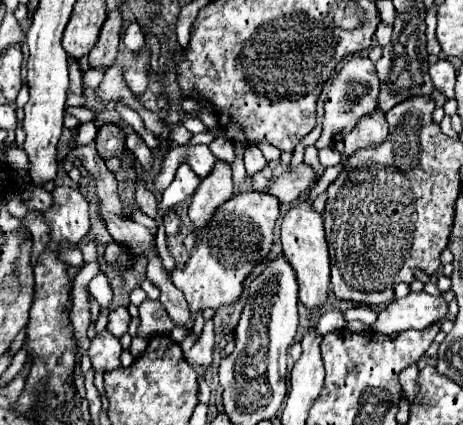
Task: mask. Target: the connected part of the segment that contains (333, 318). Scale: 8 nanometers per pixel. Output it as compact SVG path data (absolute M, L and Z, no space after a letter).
M326 312L326 314L322 314L322 318L320 318L320 322L318 322L318 326L316 326L316 334L320 334L320 336L324 336L324 334L328 334L328 332L332 332L332 330L338 330L338 328L344 328L344 318L340 316L342 312Z

